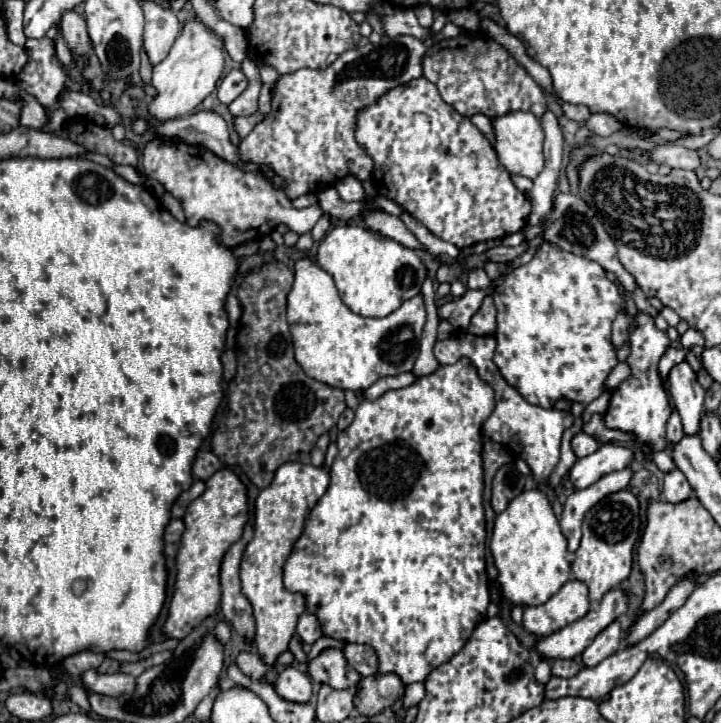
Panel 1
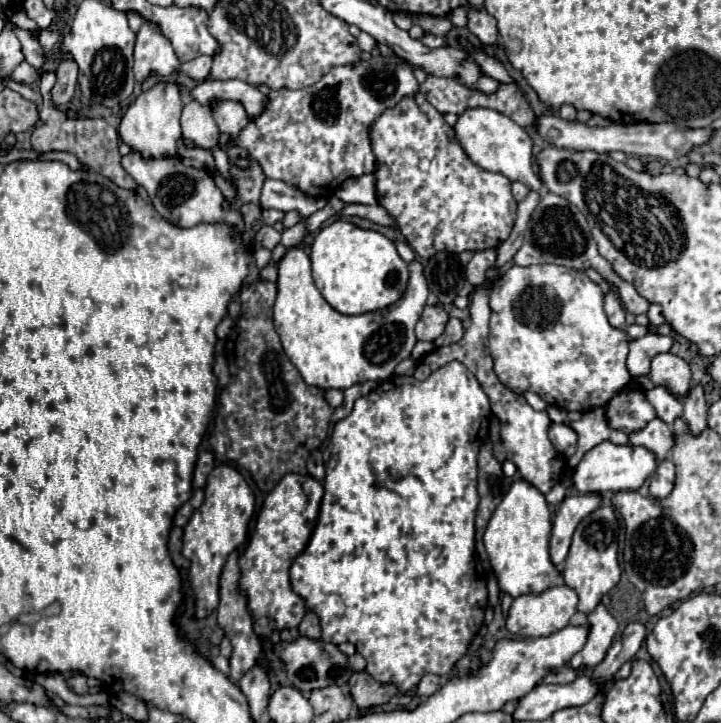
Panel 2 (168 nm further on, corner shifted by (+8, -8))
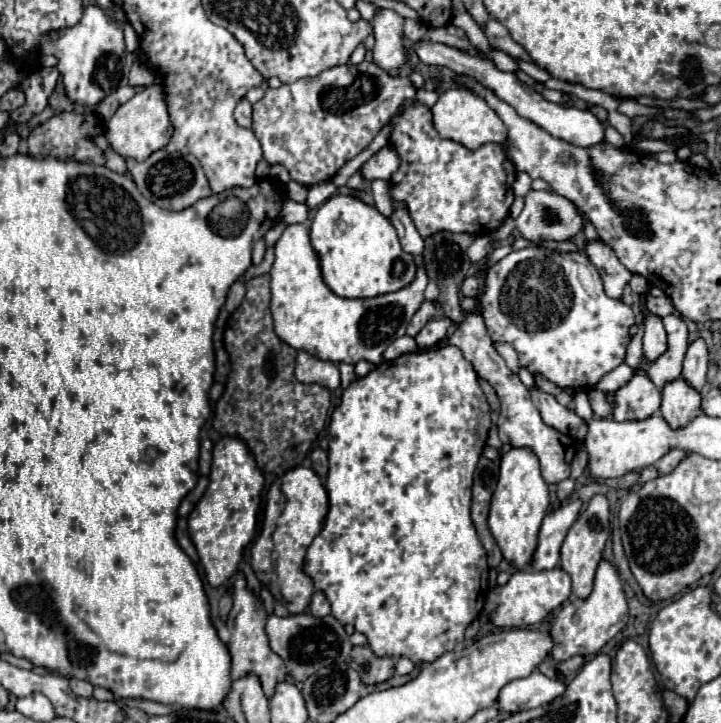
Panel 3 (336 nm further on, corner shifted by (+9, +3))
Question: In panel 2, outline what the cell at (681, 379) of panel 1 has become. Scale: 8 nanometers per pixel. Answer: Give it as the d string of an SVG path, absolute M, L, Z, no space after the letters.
M659 353L651 361L649 379L655 385L665 385L675 395L687 395L691 387L691 369L689 363L673 353Z

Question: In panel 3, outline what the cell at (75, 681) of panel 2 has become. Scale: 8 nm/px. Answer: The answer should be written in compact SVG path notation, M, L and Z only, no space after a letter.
M70 678L70 688L78 696L92 696L92 690L94 690L94 686L90 682L78 680L78 678Z

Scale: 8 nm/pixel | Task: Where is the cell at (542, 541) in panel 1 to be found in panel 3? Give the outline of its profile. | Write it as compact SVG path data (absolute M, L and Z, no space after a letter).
M512 448L502 454L500 462L500 478L498 486L492 494L492 506L488 516L488 528L502 550L502 556L516 568L526 570L532 562L538 544L538 530L540 524L550 508L548 498L548 484L540 474L538 458L532 450L526 448Z

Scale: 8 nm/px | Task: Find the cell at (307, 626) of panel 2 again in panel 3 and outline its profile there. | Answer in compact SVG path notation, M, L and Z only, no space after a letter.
M314 592L312 602L310 602L310 614L316 616L316 618L324 618L324 616L330 614L330 604L328 604L328 600L324 598L322 592Z

